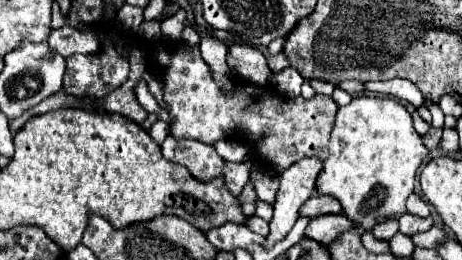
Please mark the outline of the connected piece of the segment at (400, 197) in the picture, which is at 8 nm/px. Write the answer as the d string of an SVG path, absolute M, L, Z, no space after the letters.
M354 96L350 104L340 106L336 124L328 144L330 156L316 180L320 194L330 194L340 200L344 214L364 230L370 230L376 222L386 218L400 218L406 212L406 198L412 194L418 166L428 158L428 148L422 144L422 136L412 124L412 114L394 98L384 96Z

